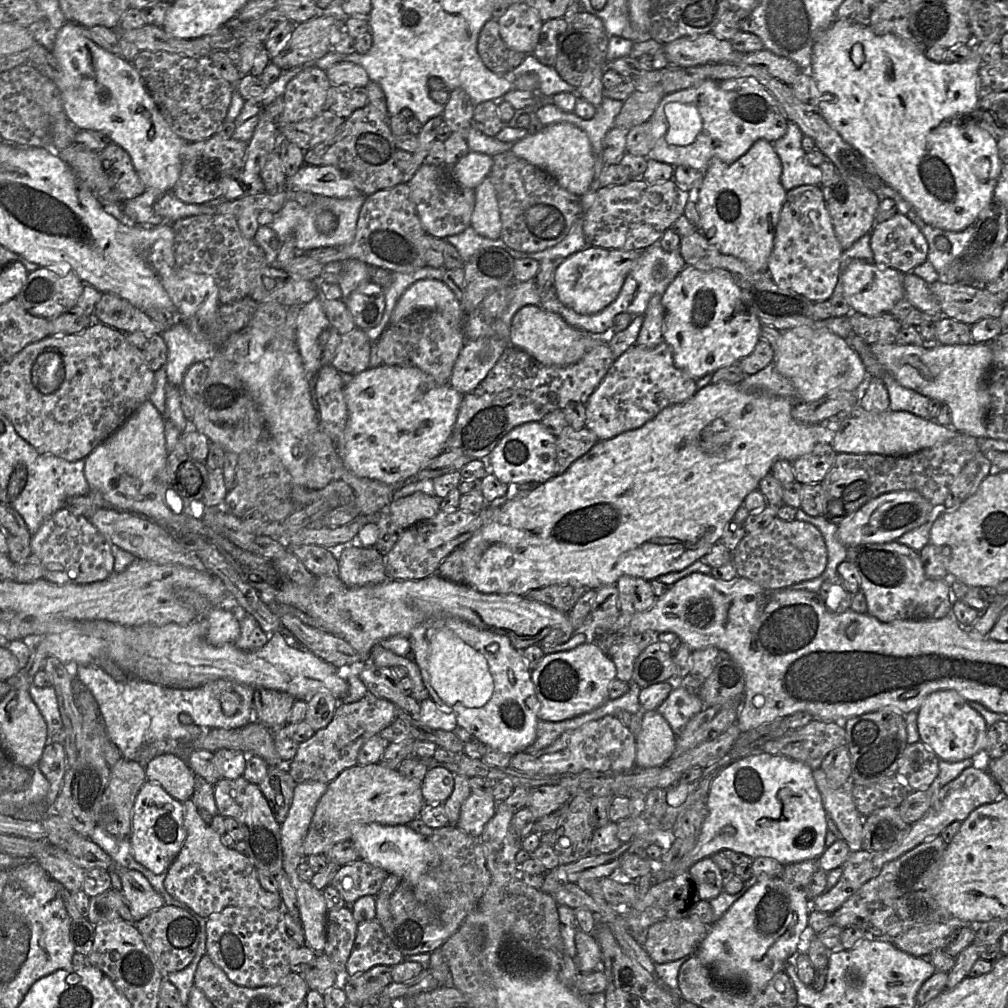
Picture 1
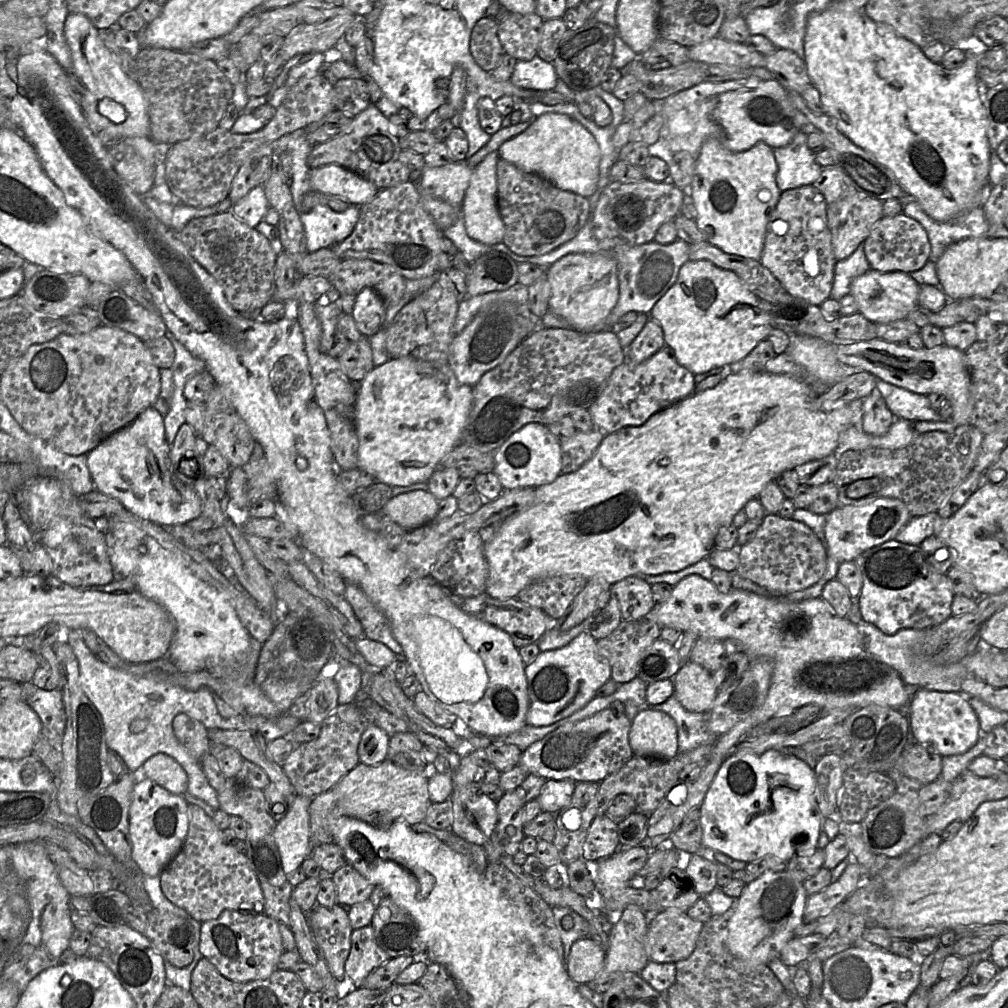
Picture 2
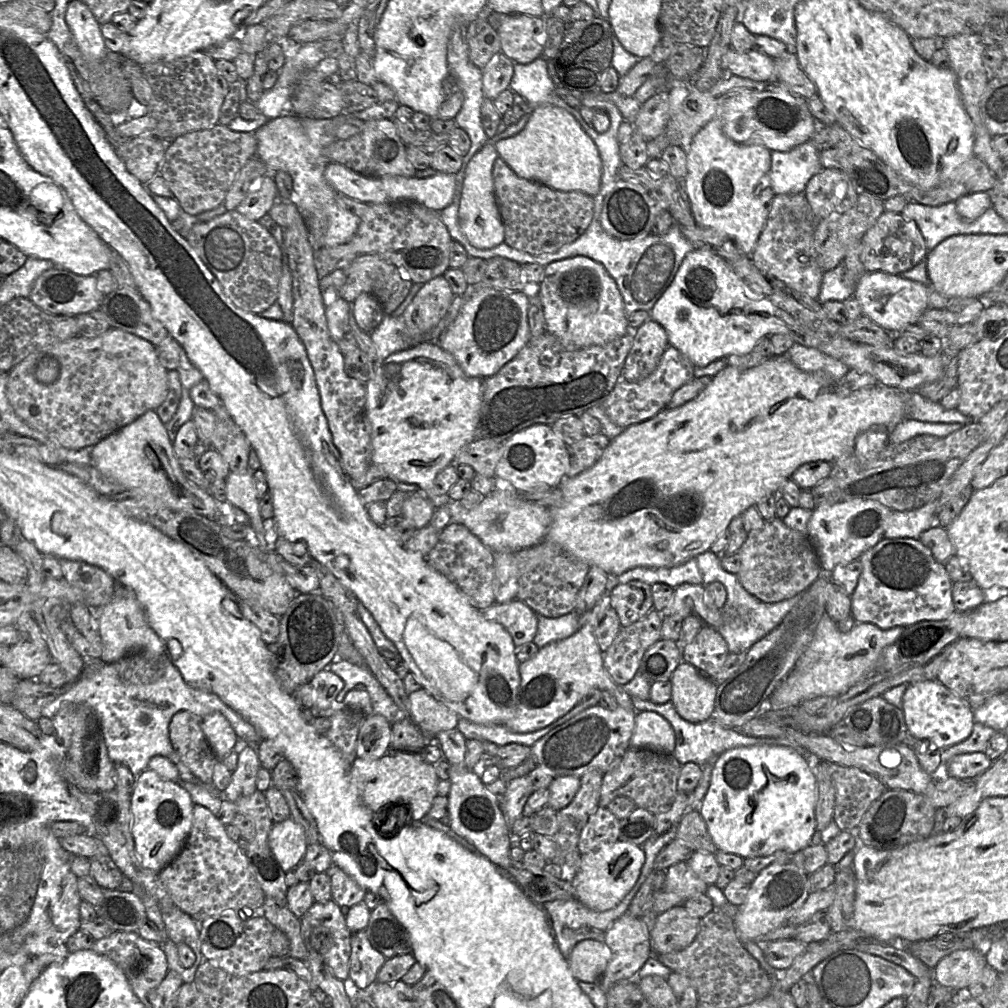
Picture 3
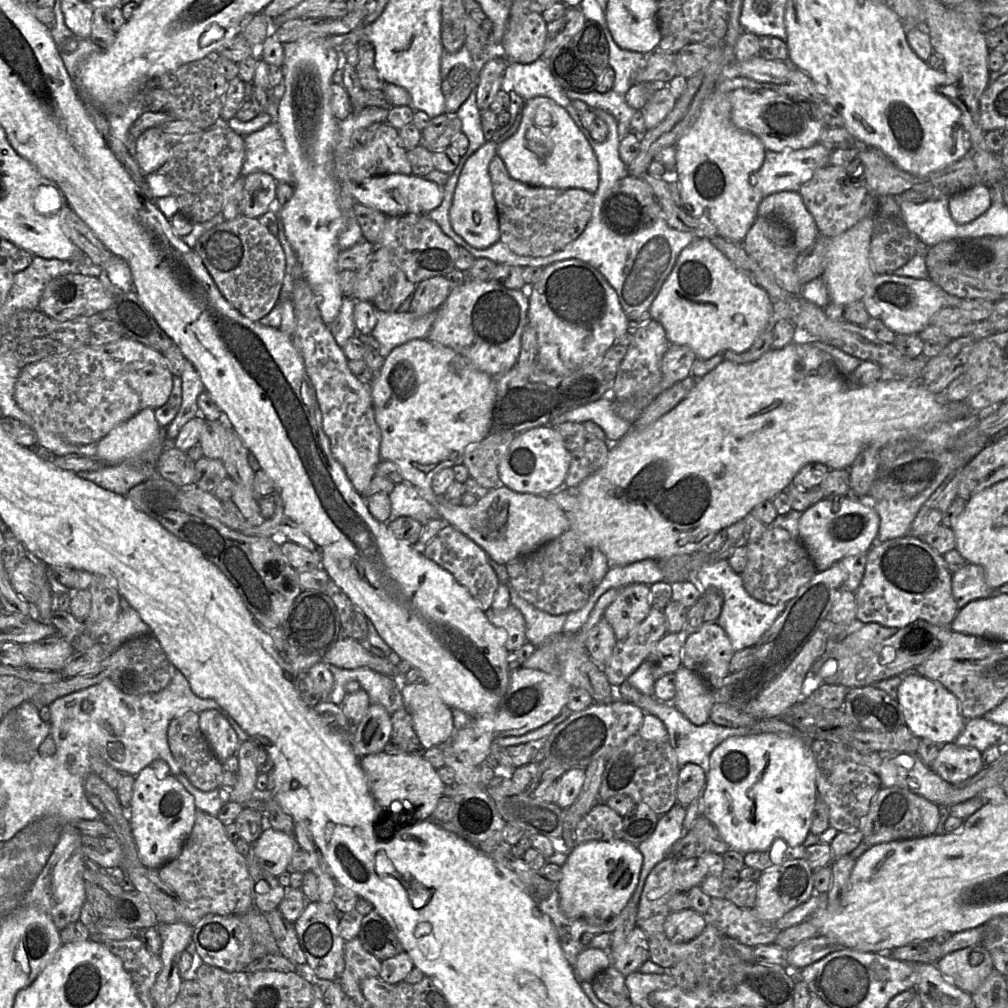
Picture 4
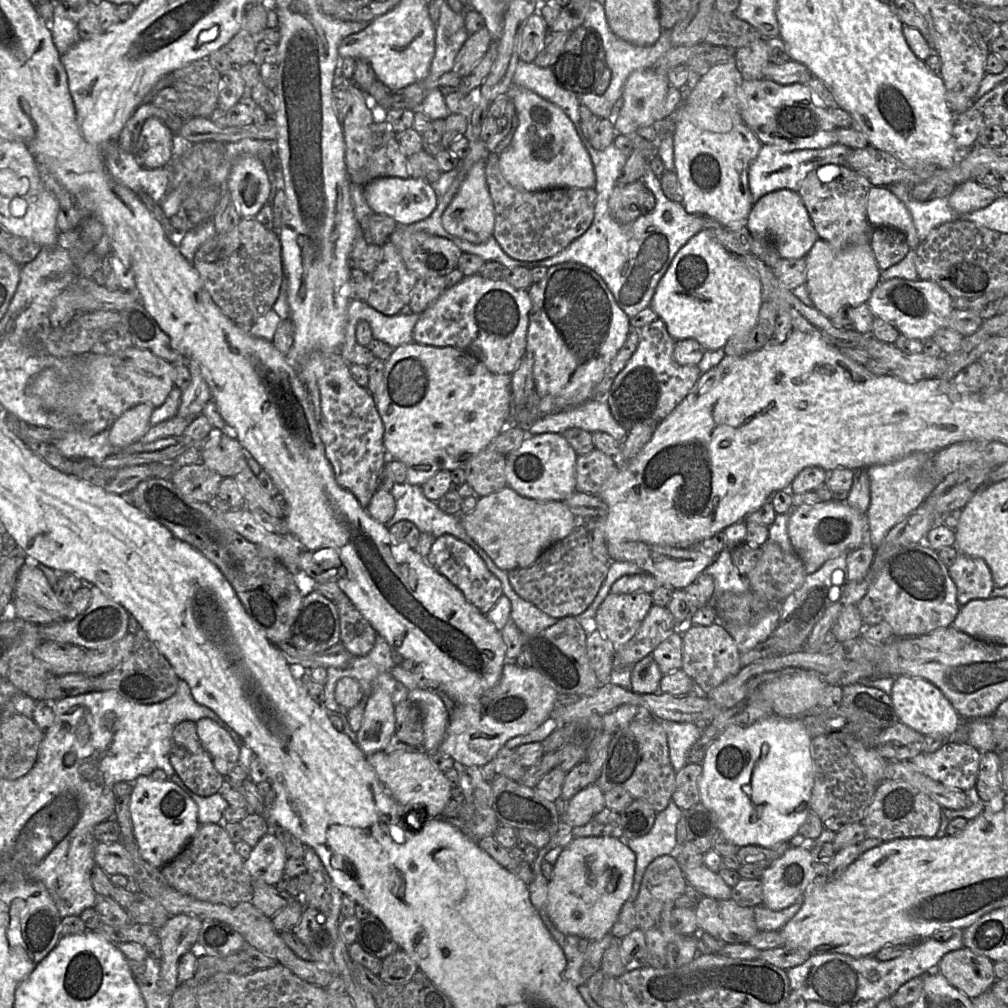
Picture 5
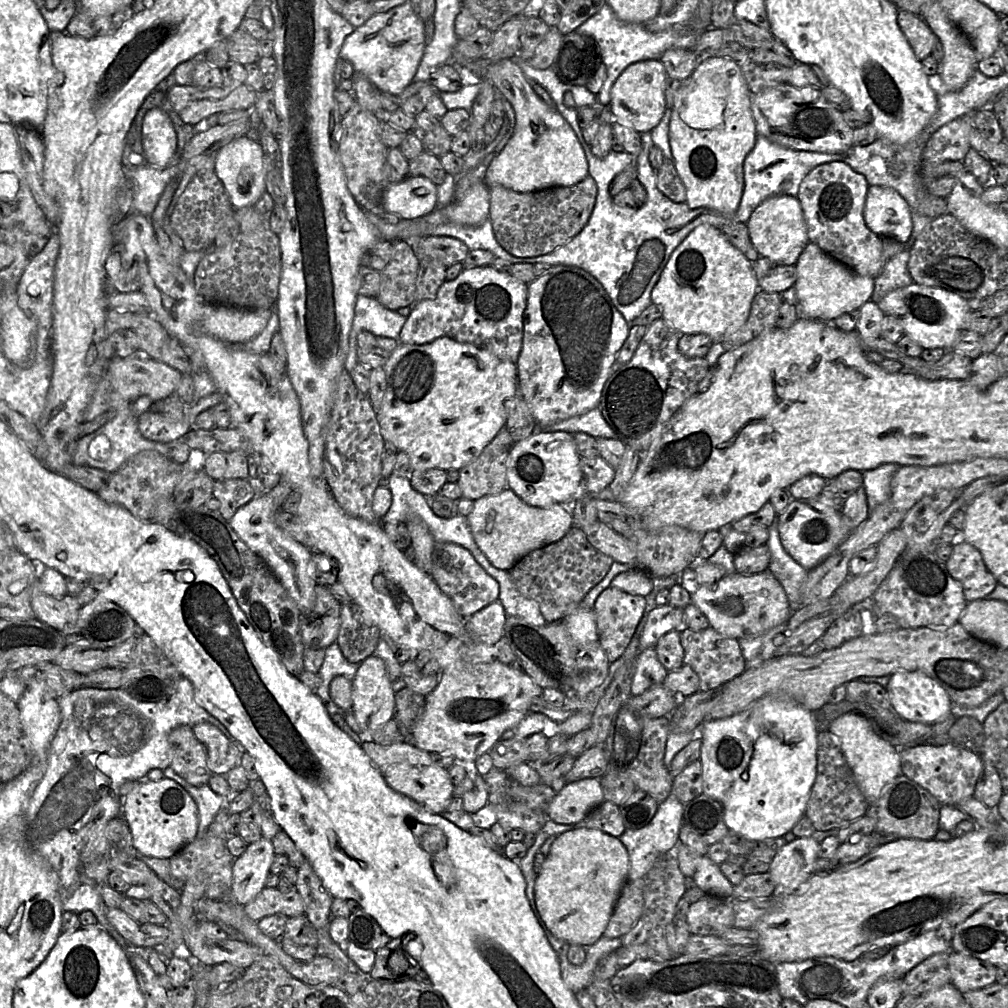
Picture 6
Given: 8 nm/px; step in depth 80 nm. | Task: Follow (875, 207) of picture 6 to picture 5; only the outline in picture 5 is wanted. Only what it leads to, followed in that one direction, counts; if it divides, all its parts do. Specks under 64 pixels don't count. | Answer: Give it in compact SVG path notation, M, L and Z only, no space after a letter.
M870 187L866 218L870 225L870 232L871 228L891 227L905 235L910 249L916 250L921 243L907 207L887 187Z

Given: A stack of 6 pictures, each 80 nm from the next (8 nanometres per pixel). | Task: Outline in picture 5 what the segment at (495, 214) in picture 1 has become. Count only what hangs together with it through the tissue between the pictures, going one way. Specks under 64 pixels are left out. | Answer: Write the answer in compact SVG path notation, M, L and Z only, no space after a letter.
M480 160L471 167L459 190L443 212L441 222L446 231L473 244L484 243L493 236L495 209L486 179L486 160Z

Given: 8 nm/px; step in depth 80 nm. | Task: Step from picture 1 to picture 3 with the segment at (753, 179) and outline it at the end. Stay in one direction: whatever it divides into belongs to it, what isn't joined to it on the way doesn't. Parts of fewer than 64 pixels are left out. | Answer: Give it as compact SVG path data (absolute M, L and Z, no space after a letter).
M711 120L694 136L687 153L687 174L681 185L688 195L692 216L697 225L712 229L730 239L740 251L749 256L766 224L775 193L771 187L771 151L759 145L740 144L723 131L719 120Z

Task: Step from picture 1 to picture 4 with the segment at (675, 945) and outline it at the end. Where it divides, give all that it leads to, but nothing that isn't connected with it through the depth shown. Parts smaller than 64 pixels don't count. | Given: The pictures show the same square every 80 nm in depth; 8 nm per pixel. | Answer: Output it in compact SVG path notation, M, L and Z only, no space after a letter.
M683 909L668 914L664 922L664 932L671 942L684 943L697 937L705 926L703 915L693 909Z

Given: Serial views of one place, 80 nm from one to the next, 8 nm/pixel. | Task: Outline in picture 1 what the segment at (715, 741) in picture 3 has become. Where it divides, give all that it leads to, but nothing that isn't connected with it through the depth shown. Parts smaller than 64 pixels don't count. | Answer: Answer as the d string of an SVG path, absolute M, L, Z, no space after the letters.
M680 686L672 690L669 697L656 709L669 723L677 737L688 721L703 710L699 696Z

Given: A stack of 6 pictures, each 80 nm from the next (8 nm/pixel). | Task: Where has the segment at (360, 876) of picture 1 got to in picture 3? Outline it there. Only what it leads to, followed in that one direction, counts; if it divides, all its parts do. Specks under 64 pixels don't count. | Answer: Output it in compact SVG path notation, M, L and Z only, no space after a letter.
M337 866L326 871L331 876L331 896L338 906L352 907L363 902L367 891Z

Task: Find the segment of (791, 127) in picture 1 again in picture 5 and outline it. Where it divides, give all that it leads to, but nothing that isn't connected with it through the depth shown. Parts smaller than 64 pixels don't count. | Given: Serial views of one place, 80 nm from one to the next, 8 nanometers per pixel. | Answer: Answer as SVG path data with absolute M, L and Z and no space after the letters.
M838 143L822 149L802 149L790 152L781 151L770 145L762 145L748 171L748 183L753 202L757 202L770 192L781 189L798 192L806 176L822 165L835 164L848 167L847 157L850 151L851 148Z

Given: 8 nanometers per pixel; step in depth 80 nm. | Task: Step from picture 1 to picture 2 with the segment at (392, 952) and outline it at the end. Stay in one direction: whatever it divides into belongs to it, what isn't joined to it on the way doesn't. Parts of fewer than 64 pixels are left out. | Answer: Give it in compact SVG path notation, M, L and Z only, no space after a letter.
M371 925L353 930L345 972L357 989L362 987L372 971L390 959L391 957L377 945Z

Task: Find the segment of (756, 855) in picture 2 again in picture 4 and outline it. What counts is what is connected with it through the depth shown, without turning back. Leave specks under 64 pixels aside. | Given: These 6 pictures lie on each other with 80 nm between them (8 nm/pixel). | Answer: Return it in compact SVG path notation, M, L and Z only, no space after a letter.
M765 733L756 736L730 737L712 751L707 763L706 783L702 792L702 815L700 816L705 816L717 828L731 850L742 854L747 852L764 852L768 851L777 839L785 841L790 848L799 847L803 844L810 833L813 811L818 794L816 787L816 763L811 749L812 741L812 739L807 737L799 738Z

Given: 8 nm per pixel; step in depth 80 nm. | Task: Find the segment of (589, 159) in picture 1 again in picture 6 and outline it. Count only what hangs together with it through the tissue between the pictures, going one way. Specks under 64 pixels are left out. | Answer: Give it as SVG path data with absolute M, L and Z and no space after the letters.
M502 59L490 65L485 73L477 65L454 65L465 85L489 80L498 94L512 105L516 114L515 133L505 149L495 156L488 167L485 183L488 188L503 186L518 193L530 193L549 188L570 187L588 175L585 152L570 124L555 107L547 105L533 90L518 62Z

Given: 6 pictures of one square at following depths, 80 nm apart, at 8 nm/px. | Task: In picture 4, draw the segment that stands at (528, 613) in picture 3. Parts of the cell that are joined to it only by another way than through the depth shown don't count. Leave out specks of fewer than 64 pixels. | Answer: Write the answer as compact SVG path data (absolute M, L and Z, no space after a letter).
M513 605L503 611L486 611L490 622L506 630L508 634L506 649L510 654L519 650L526 642L526 622L523 614Z

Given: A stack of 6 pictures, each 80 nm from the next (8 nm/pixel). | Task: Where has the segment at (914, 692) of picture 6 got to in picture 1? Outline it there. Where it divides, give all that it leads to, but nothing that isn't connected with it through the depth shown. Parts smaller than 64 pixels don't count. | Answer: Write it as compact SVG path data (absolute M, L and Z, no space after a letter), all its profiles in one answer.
M940 690L931 693L925 698L917 712L920 741L939 759L958 762L972 758L985 749L988 730L985 719L955 690Z

